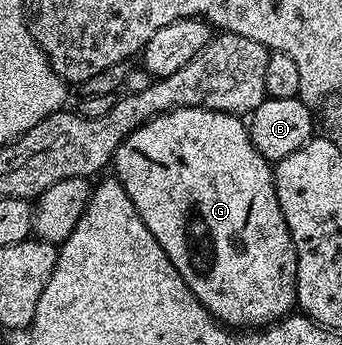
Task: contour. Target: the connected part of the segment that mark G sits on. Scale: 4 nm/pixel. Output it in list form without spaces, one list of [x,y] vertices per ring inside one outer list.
[[[179,107],[176,111],[158,115],[155,119],[149,119],[143,127],[138,127],[120,144],[112,160],[113,167],[113,178],[119,179],[128,197],[132,197],[132,205],[136,205],[136,213],[140,213],[144,225],[148,225],[152,237],[160,241],[160,249],[168,253],[172,265],[176,265],[188,289],[192,289],[200,305],[204,305],[204,309],[208,309],[208,313],[219,323],[231,329],[261,329],[285,319],[295,310],[298,301],[298,278],[296,277],[298,254],[288,233],[284,213],[280,213],[280,201],[276,201],[274,169],[252,145],[250,128],[239,116],[229,115],[223,111],[204,111],[201,107]]]

